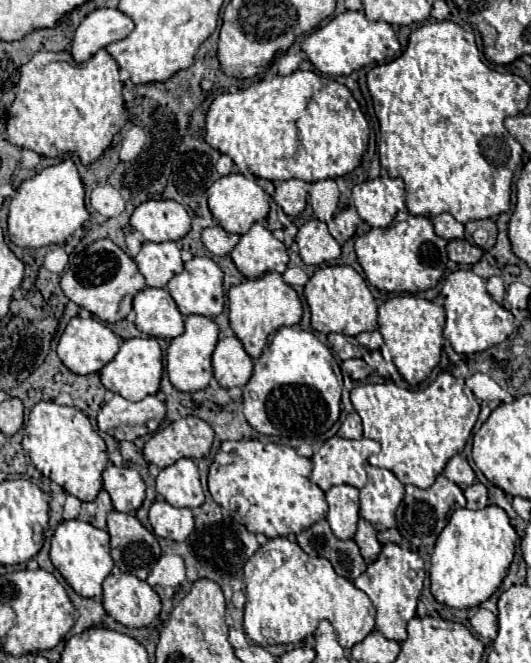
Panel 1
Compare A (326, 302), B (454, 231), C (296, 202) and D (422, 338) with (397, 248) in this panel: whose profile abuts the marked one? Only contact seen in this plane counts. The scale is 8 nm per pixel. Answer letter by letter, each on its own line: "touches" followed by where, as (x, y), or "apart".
A: touches (366, 281)
B: touches (435, 231)
C: apart
D: touches (400, 293)

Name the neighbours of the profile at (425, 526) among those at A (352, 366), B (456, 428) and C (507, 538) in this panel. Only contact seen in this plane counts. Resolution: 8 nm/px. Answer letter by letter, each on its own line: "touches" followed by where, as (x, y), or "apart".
A: apart
B: touches (424, 488)
C: touches (445, 526)

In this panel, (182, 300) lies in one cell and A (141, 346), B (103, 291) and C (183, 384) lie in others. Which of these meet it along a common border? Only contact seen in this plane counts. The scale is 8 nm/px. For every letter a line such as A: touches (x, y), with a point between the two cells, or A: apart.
A: apart
B: apart
C: touches (199, 314)

